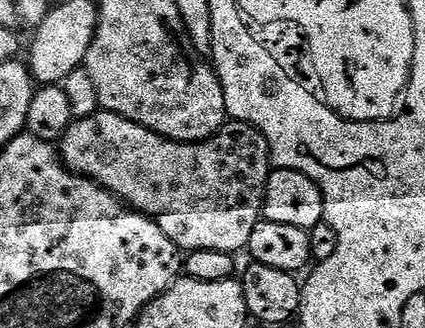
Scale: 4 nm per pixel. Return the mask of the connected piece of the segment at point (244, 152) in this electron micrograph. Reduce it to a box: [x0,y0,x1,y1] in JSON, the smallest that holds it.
[57,109,273,255]

